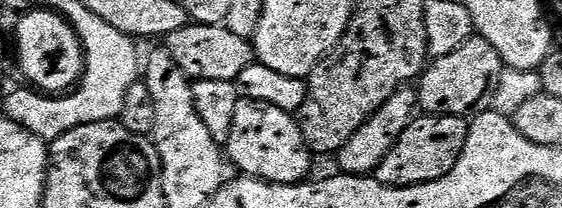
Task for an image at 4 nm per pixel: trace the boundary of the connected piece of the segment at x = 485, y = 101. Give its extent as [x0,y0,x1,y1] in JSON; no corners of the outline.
[415,35,505,118]

